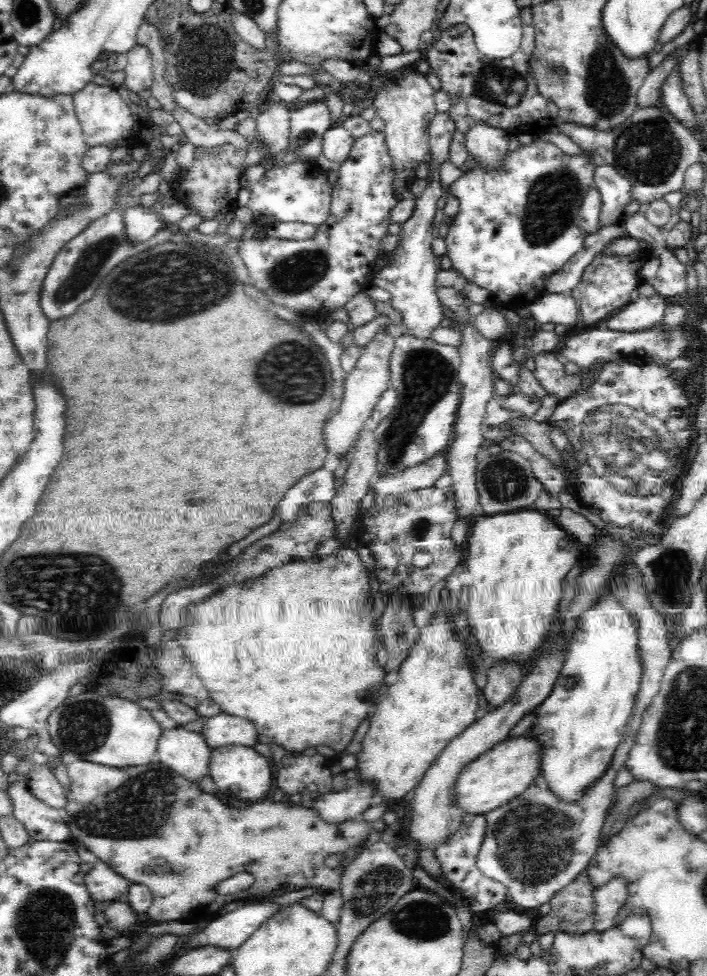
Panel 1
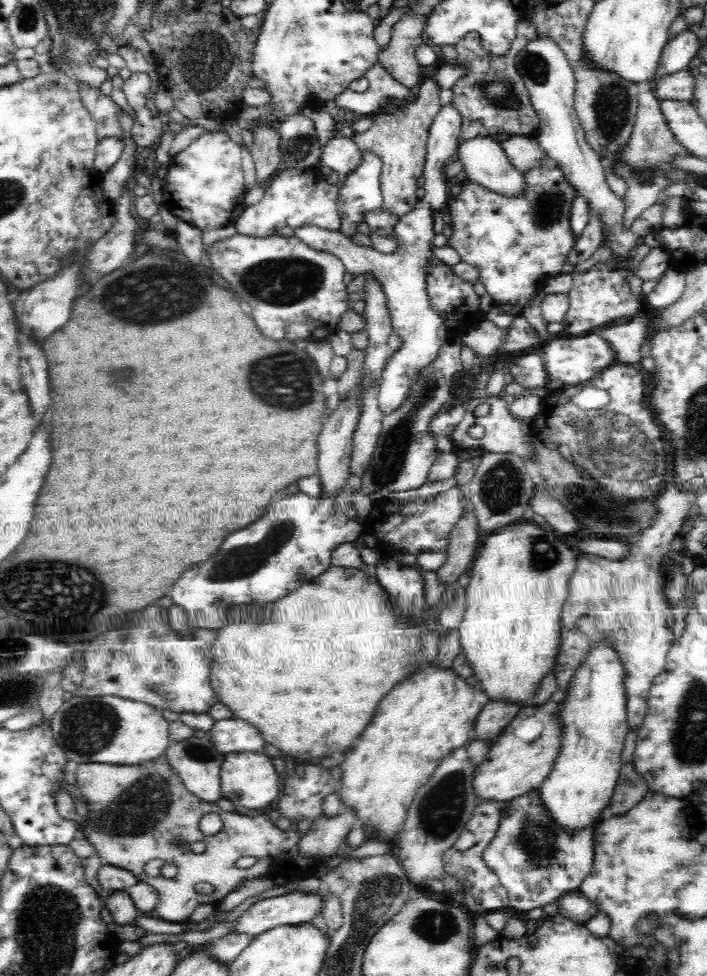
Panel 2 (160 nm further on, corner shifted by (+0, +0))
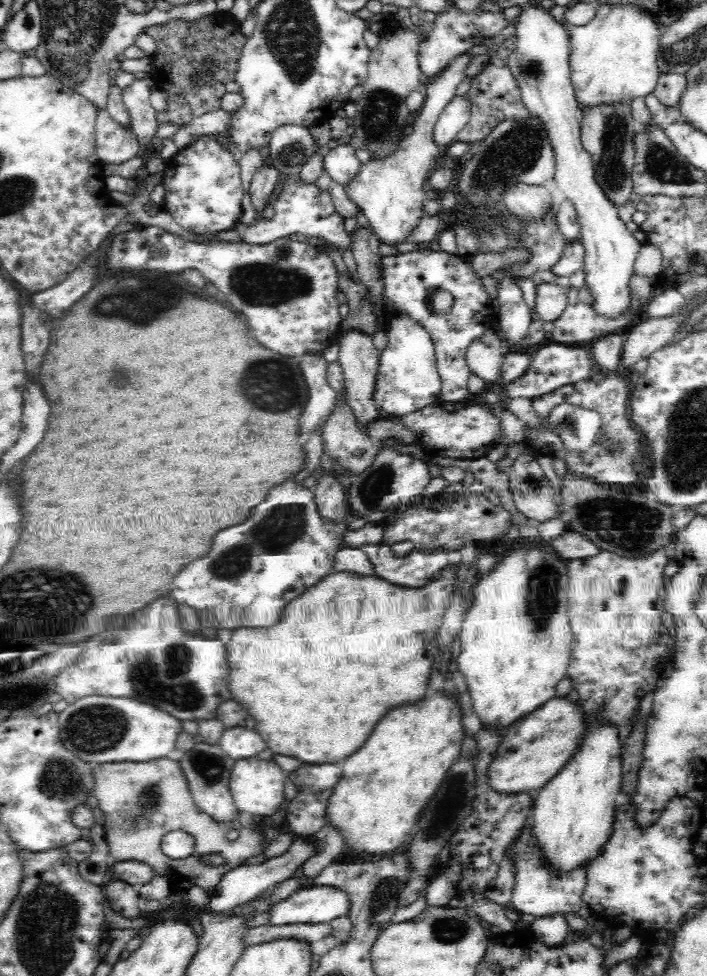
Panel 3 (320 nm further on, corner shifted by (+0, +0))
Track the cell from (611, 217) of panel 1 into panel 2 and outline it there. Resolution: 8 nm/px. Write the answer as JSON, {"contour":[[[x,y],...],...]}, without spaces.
{"contour":[[[592,214],[583,233],[576,238],[574,246],[568,252],[567,265],[580,265],[598,250],[600,243],[603,242],[602,227],[599,216]]]}

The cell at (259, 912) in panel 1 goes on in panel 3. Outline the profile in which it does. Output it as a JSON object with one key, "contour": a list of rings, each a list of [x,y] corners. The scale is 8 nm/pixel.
{"contour":[[[332,886],[304,887],[271,908],[271,919],[268,925],[316,924],[330,923],[336,916],[347,916],[350,910],[350,899],[344,890]]]}

